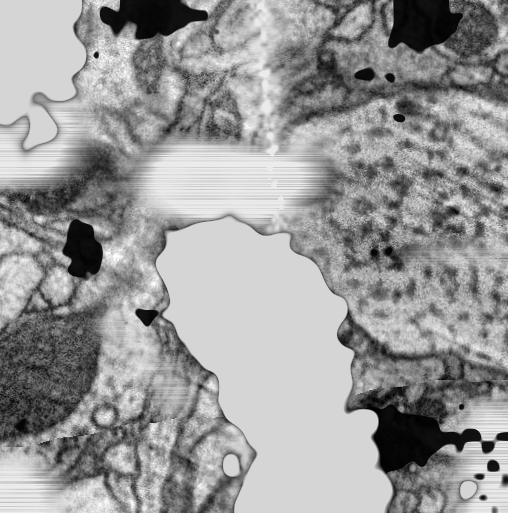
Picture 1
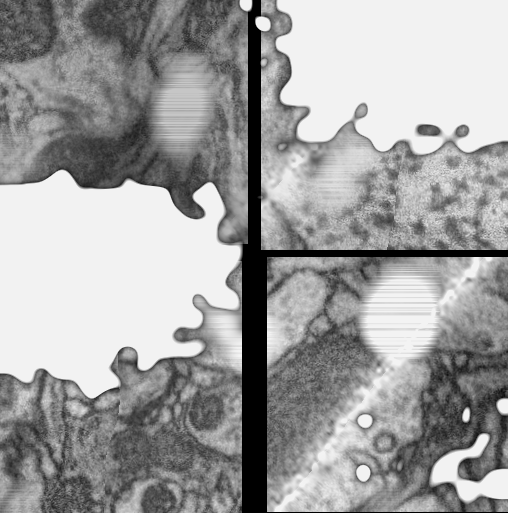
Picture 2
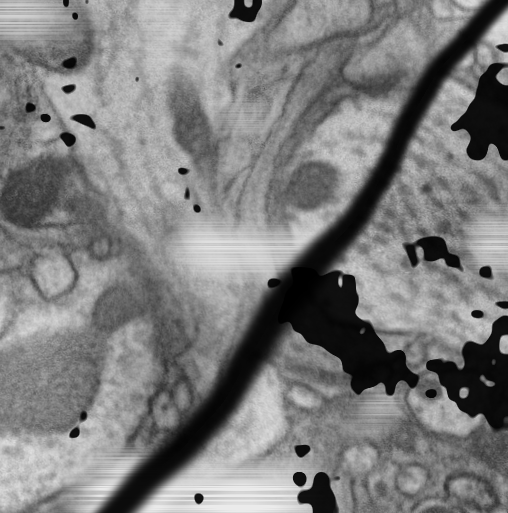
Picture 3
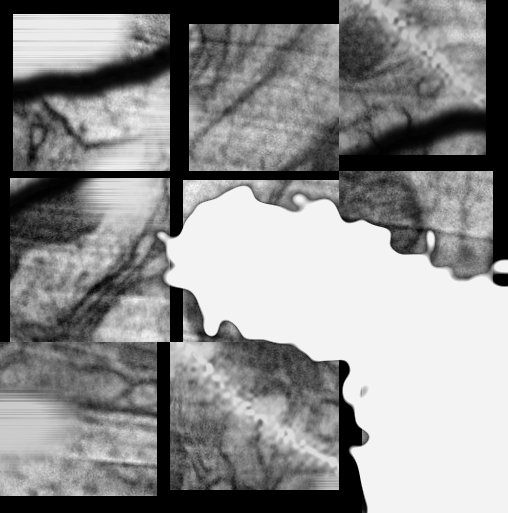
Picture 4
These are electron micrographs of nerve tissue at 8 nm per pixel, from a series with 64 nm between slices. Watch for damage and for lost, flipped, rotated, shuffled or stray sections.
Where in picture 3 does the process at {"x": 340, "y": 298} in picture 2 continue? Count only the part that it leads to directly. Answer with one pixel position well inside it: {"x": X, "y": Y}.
{"x": 53, "y": 275}

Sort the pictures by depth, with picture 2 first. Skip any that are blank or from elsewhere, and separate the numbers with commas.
2, 1, 4, 3

